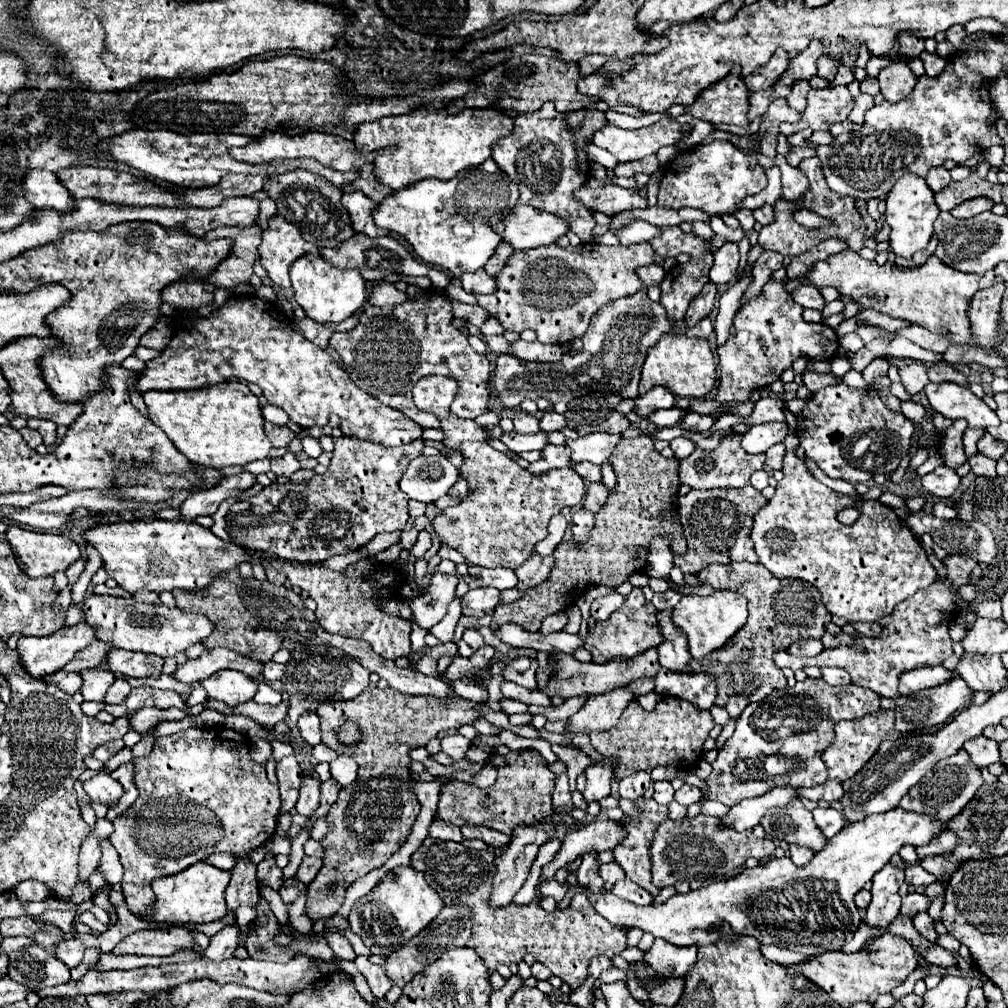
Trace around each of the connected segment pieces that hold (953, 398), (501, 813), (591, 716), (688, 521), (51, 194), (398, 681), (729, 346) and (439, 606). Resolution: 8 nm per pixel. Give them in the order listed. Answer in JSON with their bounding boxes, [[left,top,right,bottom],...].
[[925,382,999,430],[437,752,555,834],[565,688,635,736],[673,484,767,574],[23,170,75,212],[339,636,453,698],[715,280,839,400],[408,574,457,630]]

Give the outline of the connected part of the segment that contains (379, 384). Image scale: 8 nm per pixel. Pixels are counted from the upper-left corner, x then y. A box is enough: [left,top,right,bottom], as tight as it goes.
[329,288,493,428]

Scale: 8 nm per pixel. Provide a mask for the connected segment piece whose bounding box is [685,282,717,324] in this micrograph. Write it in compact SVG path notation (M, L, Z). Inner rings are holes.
M707 282L703 286L703 290L691 300L691 304L687 308L687 314L685 314L687 324L695 324L701 318L709 316L711 310L713 310L713 304L715 304L715 296L717 296L717 286L711 284L711 282Z

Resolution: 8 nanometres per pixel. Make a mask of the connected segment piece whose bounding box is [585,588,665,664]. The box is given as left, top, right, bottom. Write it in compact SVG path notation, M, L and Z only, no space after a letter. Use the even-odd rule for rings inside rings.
M633 588L631 594L625 598L623 608L615 610L605 622L597 622L587 638L585 638L585 648L593 654L593 662L605 664L607 660L613 660L617 656L639 656L649 648L657 648L665 640L659 622L657 622L657 612L651 602L645 600L641 588Z

